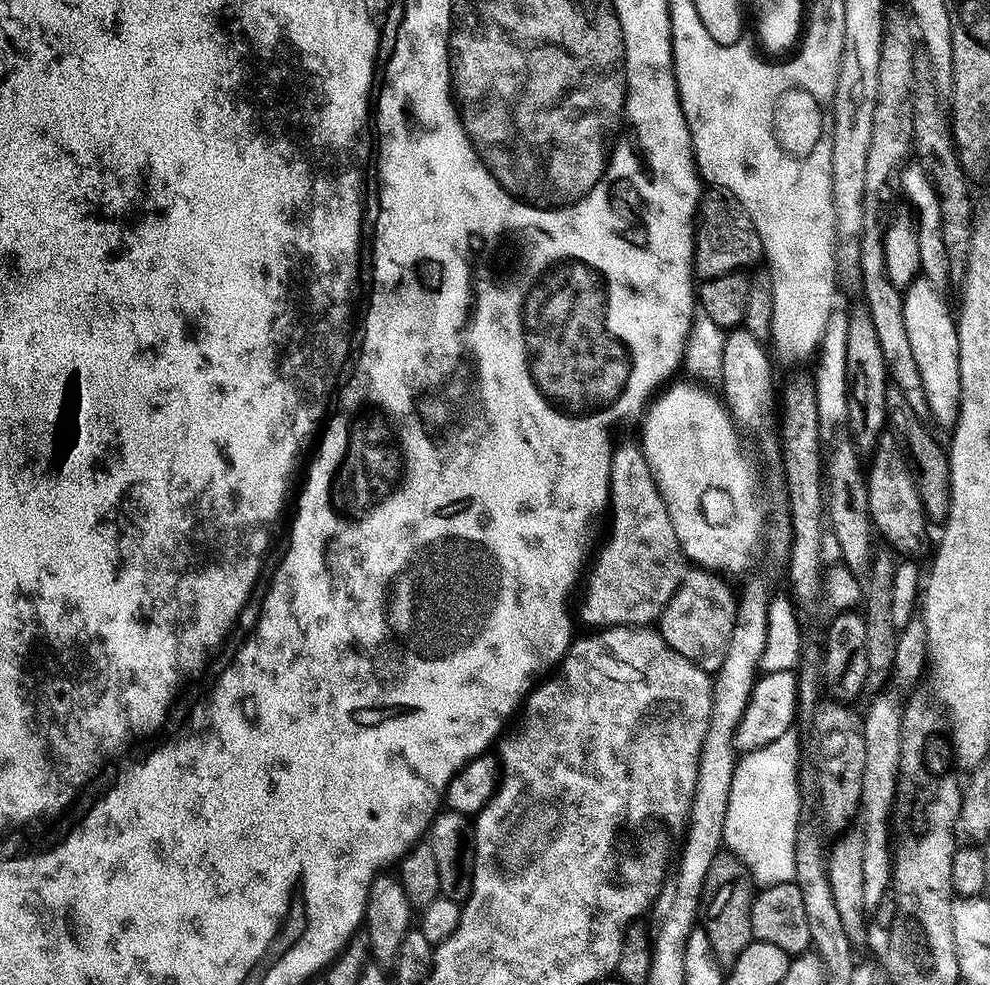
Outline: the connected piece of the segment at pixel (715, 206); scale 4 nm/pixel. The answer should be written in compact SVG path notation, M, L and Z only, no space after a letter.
M709 187L703 193L698 213L695 275L709 280L722 274L741 271L745 267L746 258L754 252L748 244L753 244L754 250L755 247L760 248L762 244L762 238L758 238L758 230L752 225L752 219L739 203L733 202L731 192L724 188Z

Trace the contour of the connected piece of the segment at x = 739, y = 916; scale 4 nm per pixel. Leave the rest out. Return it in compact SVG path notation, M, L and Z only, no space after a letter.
M721 851L709 870L707 882L704 886L705 893L711 894L712 901L707 901L706 911L702 916L702 927L710 938L712 955L720 961L721 965L734 966L742 953L753 943L751 914L752 904L758 893L758 885L752 878L747 866L731 852Z

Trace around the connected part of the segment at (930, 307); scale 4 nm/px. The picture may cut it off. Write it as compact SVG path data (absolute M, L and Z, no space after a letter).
M917 278L903 289L906 335L914 350L914 362L918 362L918 374L922 374L922 386L926 390L926 402L930 402L931 419L940 424L955 425L960 416L960 371L958 370L958 334L954 312L944 301L945 293L928 279Z

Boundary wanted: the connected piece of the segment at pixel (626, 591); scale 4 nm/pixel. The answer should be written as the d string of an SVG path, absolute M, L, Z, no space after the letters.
M639 443L615 445L612 456L610 516L611 512L612 529L609 530L600 553L597 556L595 553L586 572L580 616L578 612L579 623L581 620L588 630L655 625L684 582L686 557L678 542L678 534L674 534L674 522L670 522L670 510L666 510L666 502L654 482L652 471L644 457L644 449Z

